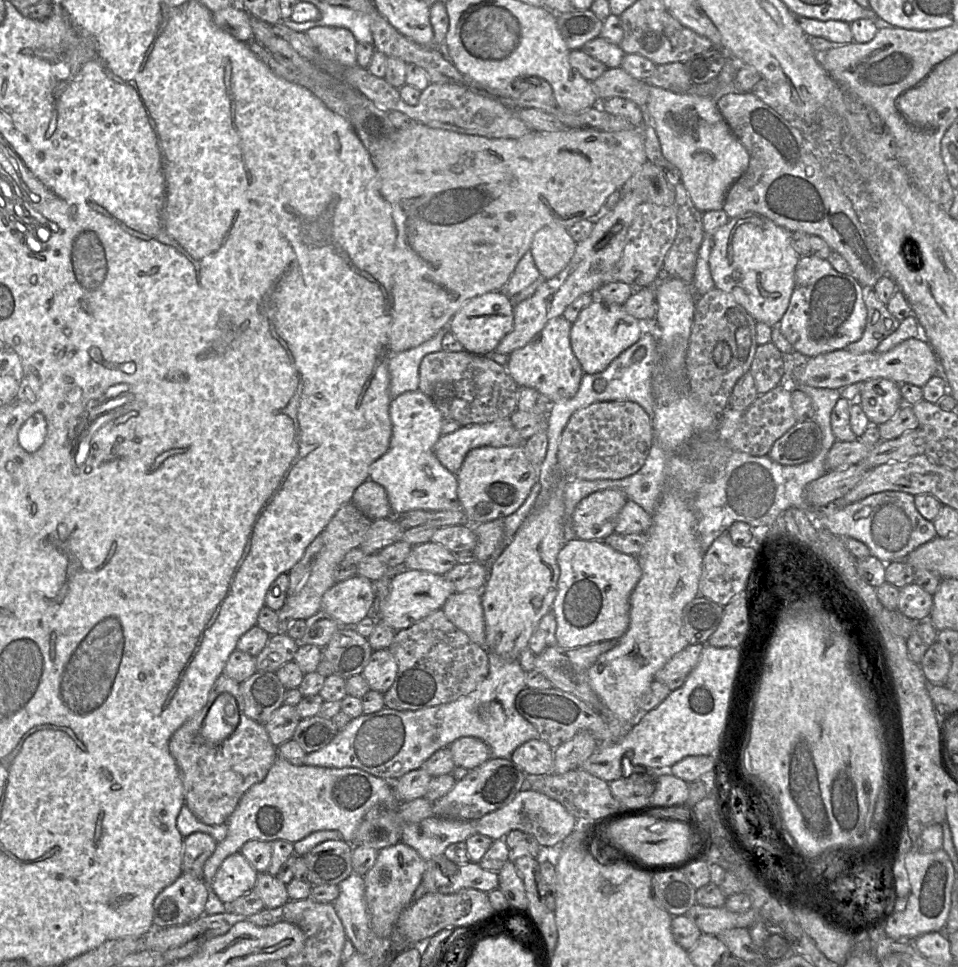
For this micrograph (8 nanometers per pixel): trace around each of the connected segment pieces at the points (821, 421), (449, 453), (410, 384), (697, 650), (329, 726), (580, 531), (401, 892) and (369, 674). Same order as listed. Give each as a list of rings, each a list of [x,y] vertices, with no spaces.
[[[797,385],[794,388],[806,393],[813,402],[813,420],[819,425],[823,435],[821,452],[831,449],[834,444],[834,435],[830,426],[830,413],[841,397],[840,390],[816,388],[808,385]]]
[[[510,417],[485,424],[460,427],[453,433],[442,435],[434,446],[434,454],[440,463],[452,474],[457,475],[469,451],[479,447],[524,446],[524,440],[513,426]]]
[[[449,325],[440,329],[431,339],[423,344],[411,348],[409,350],[393,354],[388,364],[388,371],[390,375],[390,395],[392,399],[397,398],[399,395],[416,391],[419,387],[419,366],[422,359],[430,353],[438,352],[442,350],[442,339],[444,335],[449,331]]]
[[[689,644],[656,672],[654,680],[665,684],[671,691],[678,689],[697,665],[703,648],[703,644]]]
[[[319,715],[301,719],[292,739],[306,752],[314,752],[329,744],[338,733],[331,719]]]
[[[619,489],[591,493],[575,507],[572,523],[575,537],[581,540],[605,540],[615,532],[618,515],[628,501]]]
[[[403,842],[379,850],[375,864],[363,876],[370,927],[377,936],[387,940],[390,938],[402,911],[412,903],[413,894],[422,882],[424,871],[425,860]]]
[[[389,649],[373,651],[362,675],[371,690],[382,694],[387,692],[397,675],[397,663]]]

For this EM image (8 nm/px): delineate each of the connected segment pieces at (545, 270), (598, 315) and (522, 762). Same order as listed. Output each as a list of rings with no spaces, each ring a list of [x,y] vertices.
[[[548,225],[535,233],[529,251],[541,276],[547,280],[558,275],[569,264],[576,245],[567,228]]]
[[[595,298],[572,323],[570,342],[584,373],[604,371],[624,350],[636,343],[642,334],[640,320],[628,314],[623,305]]]
[[[540,738],[532,739],[514,750],[511,761],[527,777],[551,774],[553,773],[553,750]]]

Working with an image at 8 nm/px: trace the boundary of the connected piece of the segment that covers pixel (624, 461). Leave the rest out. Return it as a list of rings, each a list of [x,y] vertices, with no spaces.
[[[629,400],[599,401],[571,415],[557,450],[558,472],[566,479],[617,480],[636,473],[654,442],[651,417]]]

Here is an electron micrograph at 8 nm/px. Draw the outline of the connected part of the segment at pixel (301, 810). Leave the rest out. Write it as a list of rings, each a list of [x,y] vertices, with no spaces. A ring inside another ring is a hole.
[[[278,756],[266,777],[245,792],[227,819],[227,835],[206,860],[202,879],[209,885],[221,863],[249,840],[295,843],[316,831],[337,830],[354,846],[355,832],[374,805],[396,810],[400,803],[391,782],[359,768],[292,765]]]

